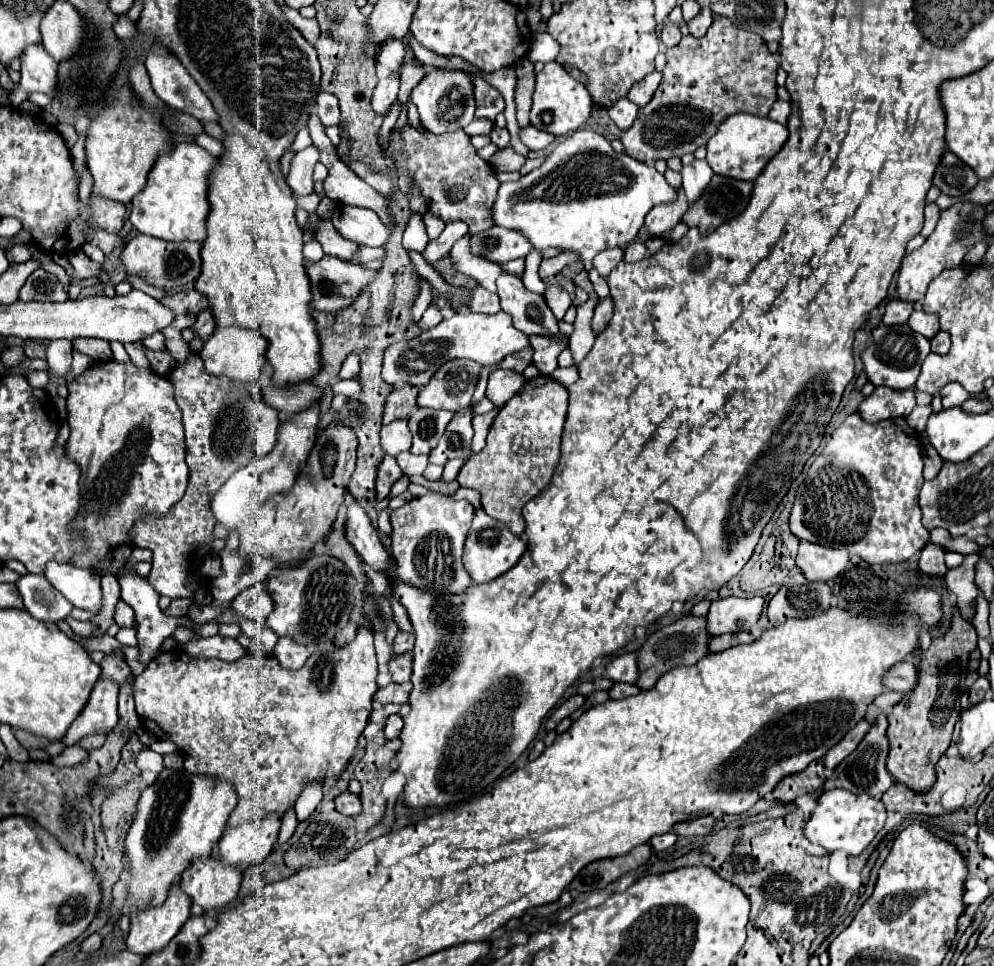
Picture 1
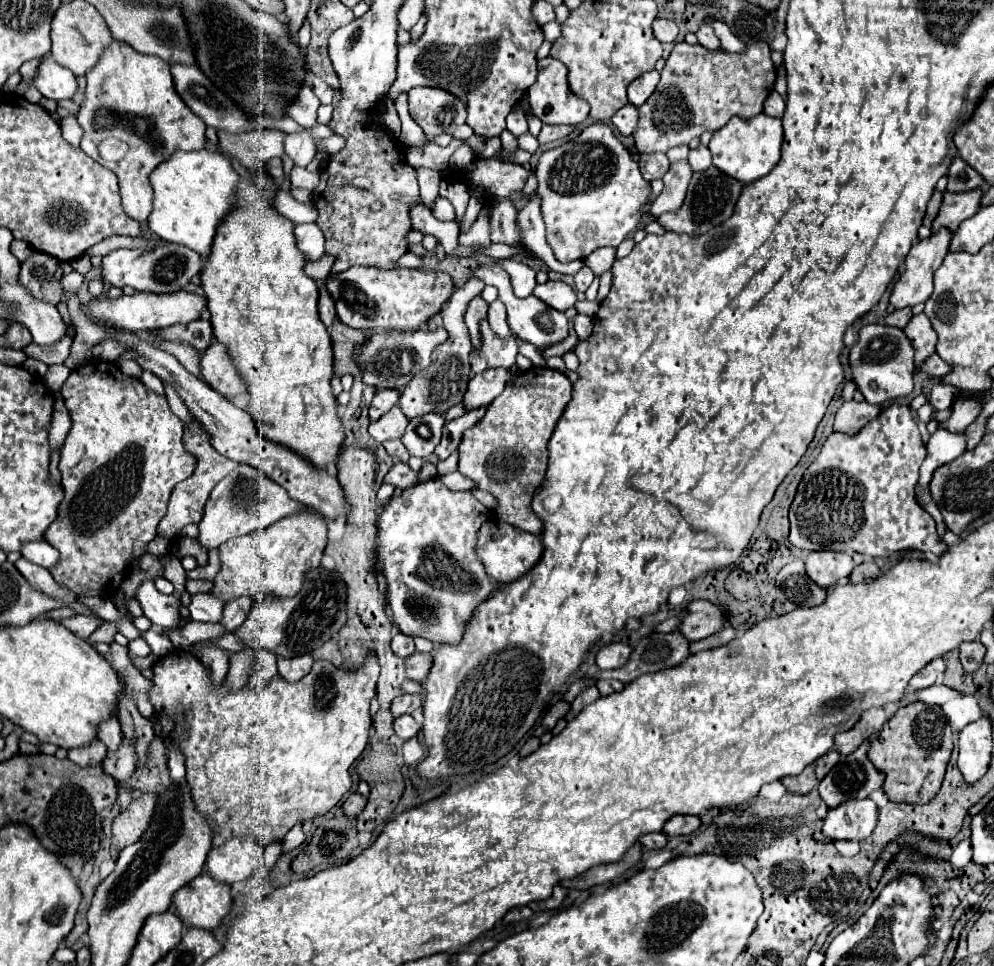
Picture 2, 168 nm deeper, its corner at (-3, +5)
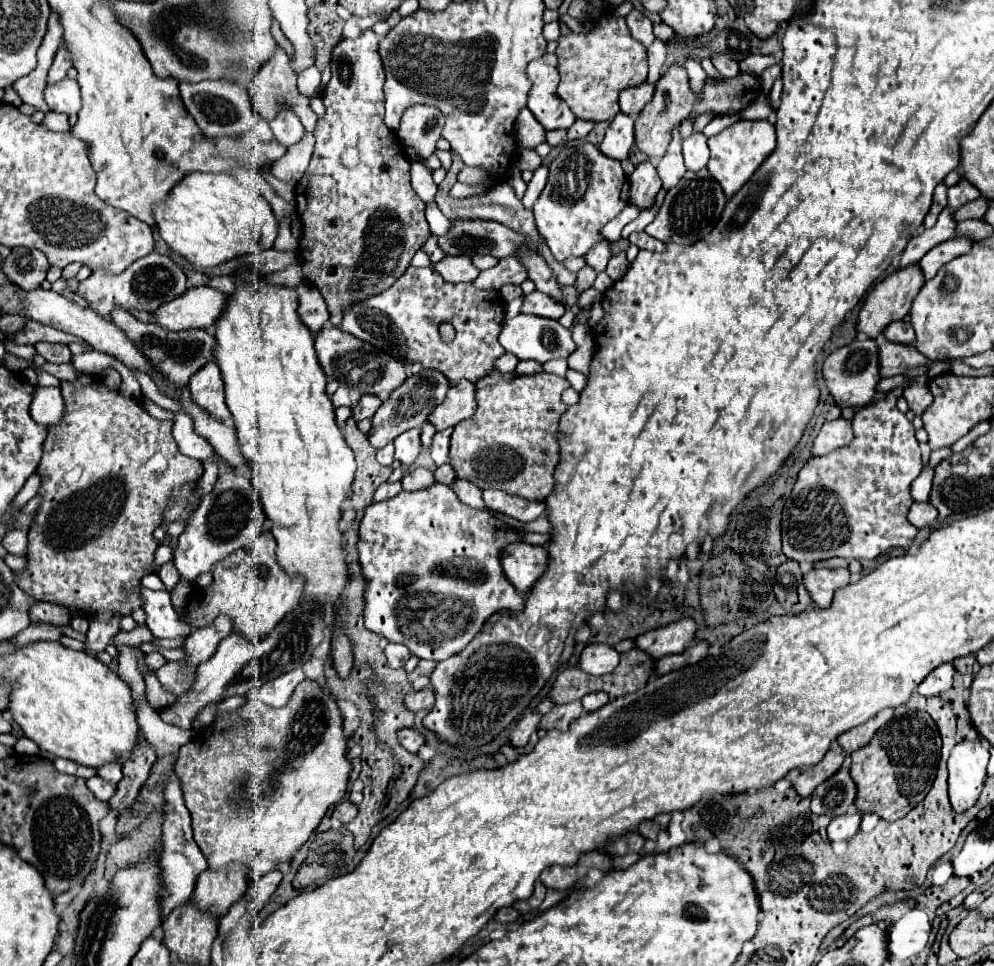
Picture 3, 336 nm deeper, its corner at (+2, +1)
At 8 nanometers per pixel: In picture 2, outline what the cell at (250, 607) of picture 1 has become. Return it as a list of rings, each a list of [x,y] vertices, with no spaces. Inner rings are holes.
[[[239,598],[239,600],[231,600],[223,606],[223,616],[219,620],[219,624],[227,630],[227,632],[235,632],[239,628],[239,624],[243,624],[243,620],[247,618],[247,612],[251,610],[251,600],[247,598]]]

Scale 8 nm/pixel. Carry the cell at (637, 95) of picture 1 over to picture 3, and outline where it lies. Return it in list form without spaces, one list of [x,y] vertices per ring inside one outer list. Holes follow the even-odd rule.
[[[648,82],[634,88],[626,88],[626,92],[622,92],[620,96],[620,110],[624,114],[636,116],[652,100],[652,94],[654,94],[654,84]]]

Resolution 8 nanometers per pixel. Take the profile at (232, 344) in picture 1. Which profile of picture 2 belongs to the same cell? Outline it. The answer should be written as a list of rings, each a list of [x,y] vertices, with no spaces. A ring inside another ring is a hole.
[[[213,342],[201,356],[201,374],[203,380],[221,396],[227,400],[233,400],[235,396],[243,394],[247,388],[243,380],[239,380],[239,374],[235,372],[235,366],[231,364],[231,358],[223,344]]]

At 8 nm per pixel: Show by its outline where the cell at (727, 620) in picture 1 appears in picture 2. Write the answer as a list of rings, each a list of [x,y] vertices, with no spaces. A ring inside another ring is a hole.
[[[693,600],[687,606],[687,616],[681,620],[677,632],[681,632],[689,642],[703,640],[719,632],[725,624],[723,610],[707,600]]]

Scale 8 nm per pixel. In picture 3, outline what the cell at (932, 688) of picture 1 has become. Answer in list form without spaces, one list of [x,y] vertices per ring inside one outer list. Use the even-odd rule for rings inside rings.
[[[908,712],[882,730],[872,742],[852,754],[850,774],[856,782],[856,806],[860,812],[876,812],[888,822],[904,818],[930,792],[940,762],[942,736],[926,712]]]

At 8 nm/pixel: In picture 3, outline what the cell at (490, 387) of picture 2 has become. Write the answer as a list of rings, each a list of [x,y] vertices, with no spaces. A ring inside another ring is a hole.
[[[458,380],[452,384],[446,400],[430,414],[430,422],[436,426],[436,430],[444,430],[474,416],[476,408],[476,384],[470,380]]]

